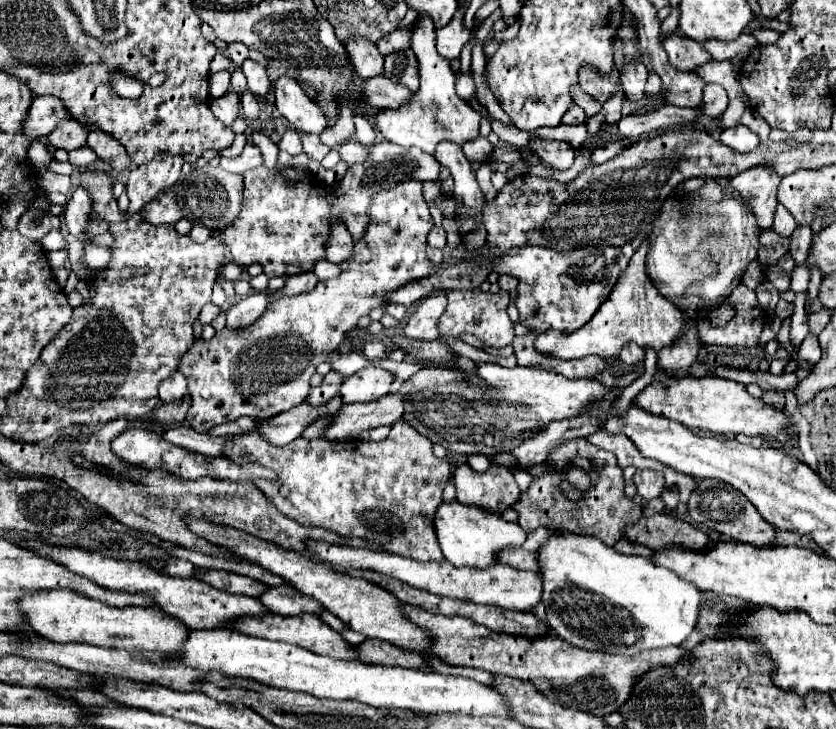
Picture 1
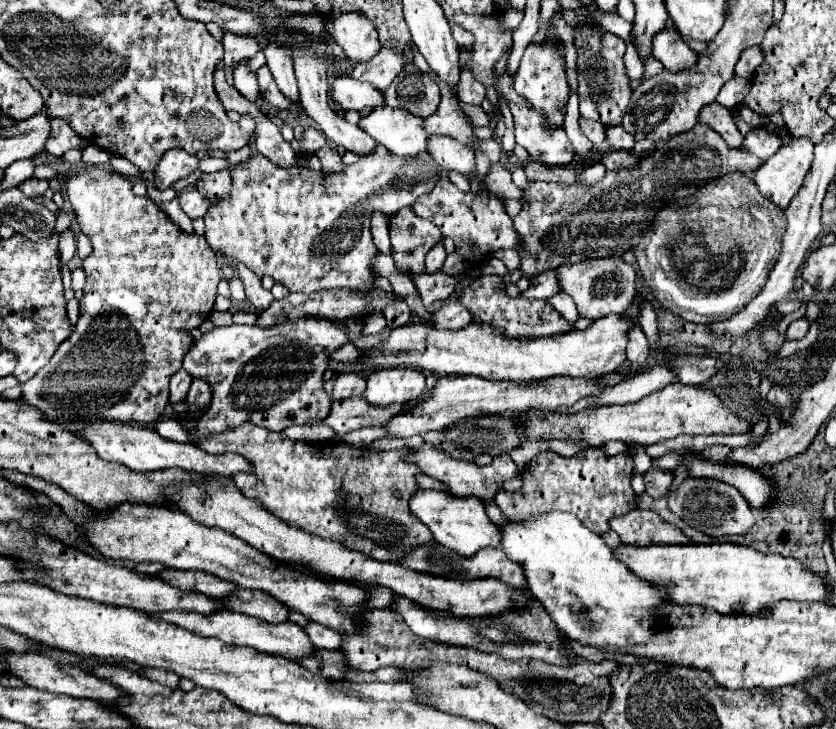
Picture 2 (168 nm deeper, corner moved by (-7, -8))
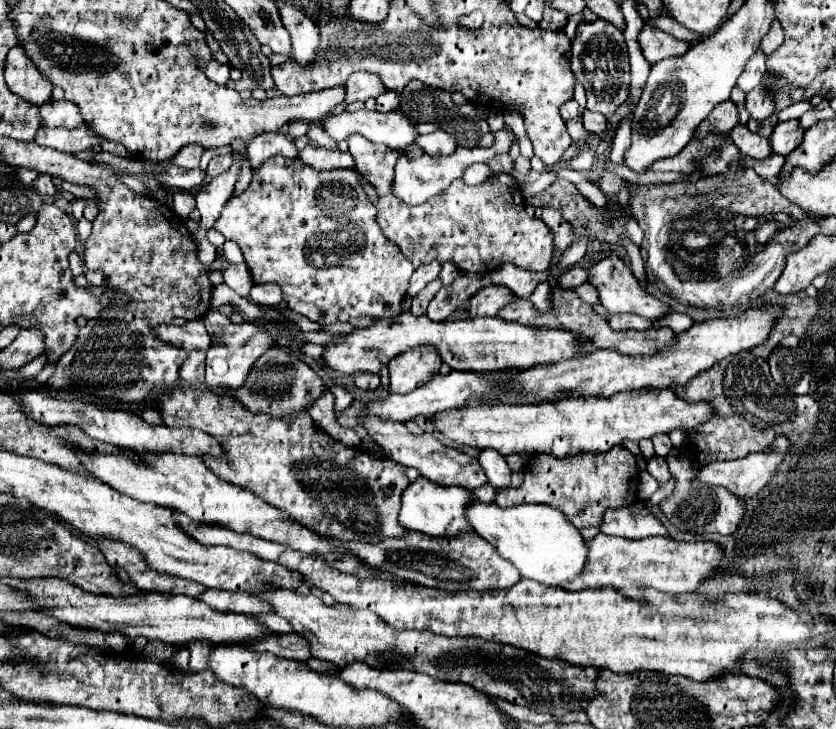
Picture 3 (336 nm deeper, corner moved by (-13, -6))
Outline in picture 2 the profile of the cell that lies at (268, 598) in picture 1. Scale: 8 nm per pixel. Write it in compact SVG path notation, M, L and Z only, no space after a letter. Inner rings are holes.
M238 589L230 597L226 597L224 607L228 611L240 611L244 615L264 619L268 623L284 623L288 621L290 615L290 609L284 607L284 603L276 603L272 595L264 595L264 591L248 591L248 589Z

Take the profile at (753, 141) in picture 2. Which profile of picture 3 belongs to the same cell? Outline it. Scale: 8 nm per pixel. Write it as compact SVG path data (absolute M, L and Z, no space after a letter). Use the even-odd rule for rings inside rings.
M790 119L790 121L780 121L772 135L770 135L770 143L772 143L772 151L778 155L790 155L804 137L804 127L800 123L800 119Z

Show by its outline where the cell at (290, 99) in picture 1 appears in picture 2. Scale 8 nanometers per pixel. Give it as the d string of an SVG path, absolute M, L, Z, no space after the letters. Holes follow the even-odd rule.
M268 43L266 47L262 47L262 51L266 55L266 65L270 67L276 79L276 85L284 95L288 95L288 99L292 99L292 105L300 109L300 93L296 87L296 75L294 75L290 51L276 43Z

